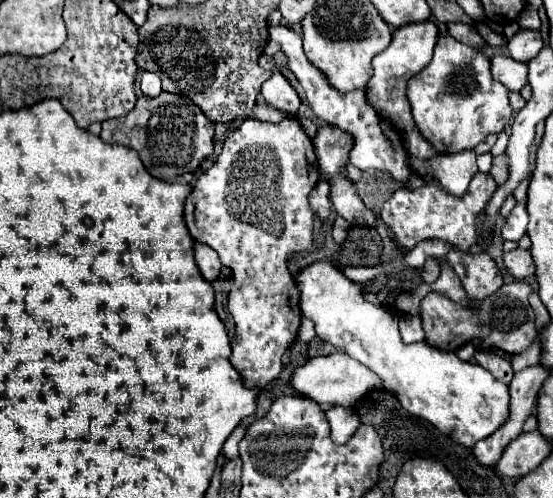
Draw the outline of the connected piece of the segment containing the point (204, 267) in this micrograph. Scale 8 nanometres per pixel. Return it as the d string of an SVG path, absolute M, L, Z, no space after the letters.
M195 243L195 261L197 261L197 267L199 267L201 275L209 283L219 277L219 273L221 273L221 261L219 261L217 253L209 245Z

